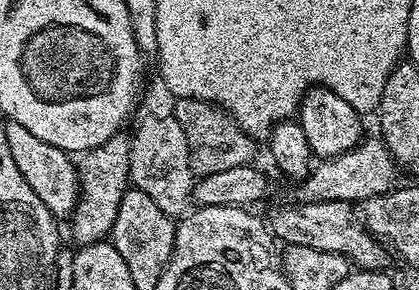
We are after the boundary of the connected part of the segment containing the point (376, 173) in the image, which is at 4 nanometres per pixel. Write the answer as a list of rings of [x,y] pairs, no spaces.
[[[363,138],[354,148],[319,165],[319,168],[317,165],[301,185],[303,197],[306,200],[364,202],[376,194],[389,192],[395,187],[397,180],[394,179],[400,175],[398,165],[394,163],[386,143],[380,138],[374,138],[374,140]]]

